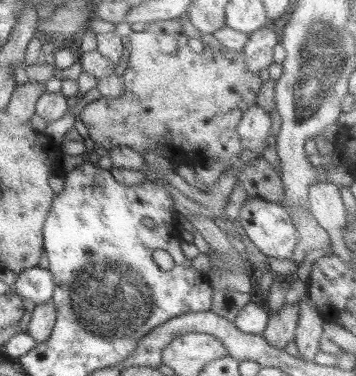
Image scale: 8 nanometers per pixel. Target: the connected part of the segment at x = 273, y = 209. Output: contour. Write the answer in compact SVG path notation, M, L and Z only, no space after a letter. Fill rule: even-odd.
M248 198L236 222L266 257L290 259L297 248L297 229L288 210L280 204Z

